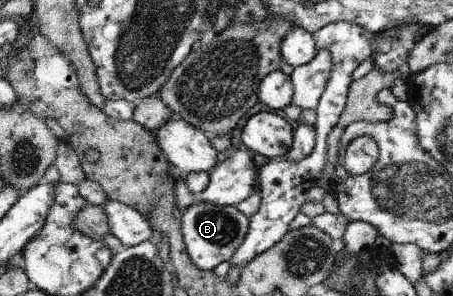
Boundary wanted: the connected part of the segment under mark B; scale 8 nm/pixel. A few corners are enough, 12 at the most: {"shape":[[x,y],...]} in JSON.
{"shape":[[193,202],[182,236],[200,270],[229,262],[250,219],[237,206]]}

